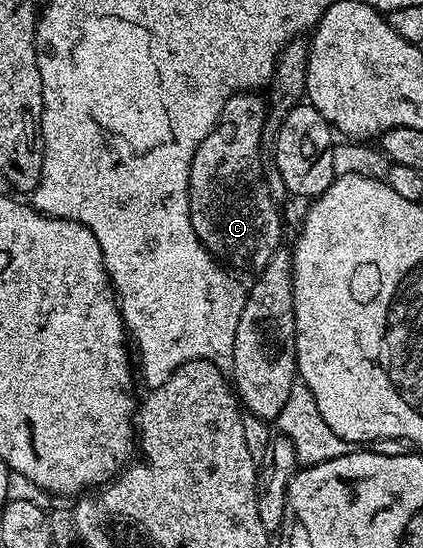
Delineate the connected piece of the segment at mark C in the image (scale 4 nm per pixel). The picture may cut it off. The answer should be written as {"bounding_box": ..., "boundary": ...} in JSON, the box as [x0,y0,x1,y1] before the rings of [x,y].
{"bounding_box":[190,92,283,271],"boundary":[[[258,92],[234,94],[224,104],[224,112],[214,130],[196,148],[190,169],[190,219],[196,236],[209,254],[231,271],[262,271],[278,248],[283,245],[279,203],[274,202],[260,166],[261,130],[264,128],[268,102]]]}

